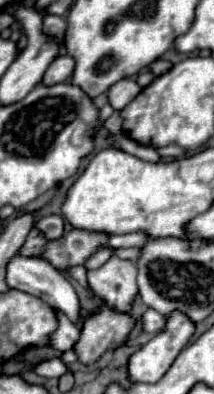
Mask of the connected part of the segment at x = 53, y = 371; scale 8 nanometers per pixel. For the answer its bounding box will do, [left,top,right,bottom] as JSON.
[34,358,68,378]

